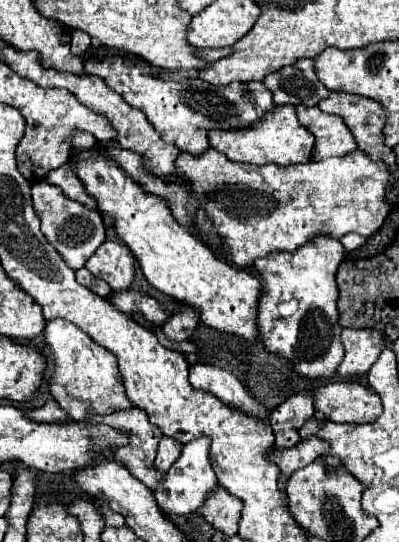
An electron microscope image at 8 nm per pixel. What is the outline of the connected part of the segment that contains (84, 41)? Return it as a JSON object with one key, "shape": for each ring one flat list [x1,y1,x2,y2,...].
{"shape":[[75,29,73,37,71,37,71,51,73,51,73,55,81,55,81,51,85,51,85,47,91,47,91,37,85,31]]}

